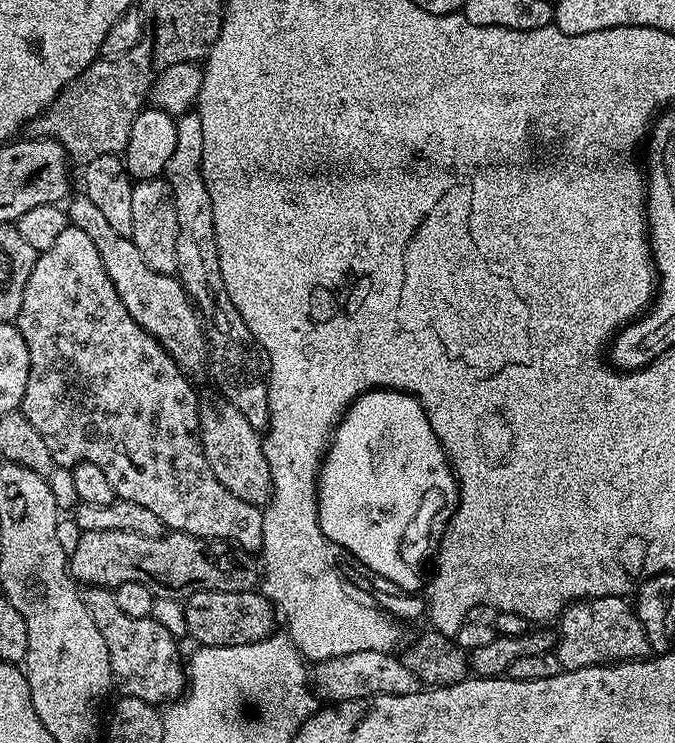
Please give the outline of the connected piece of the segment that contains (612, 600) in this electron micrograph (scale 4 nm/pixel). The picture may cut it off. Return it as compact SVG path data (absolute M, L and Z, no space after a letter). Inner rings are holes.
M596 596L593 600L578 600L560 613L559 624L554 651L561 669L570 672L586 666L639 660L650 652L635 607L623 596Z

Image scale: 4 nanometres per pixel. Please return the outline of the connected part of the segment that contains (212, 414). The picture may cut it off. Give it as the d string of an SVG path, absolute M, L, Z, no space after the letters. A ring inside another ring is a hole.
M227 402L220 404L205 405L201 409L200 446L203 456L210 463L219 484L235 497L257 506L267 505L272 494L272 479L261 433Z

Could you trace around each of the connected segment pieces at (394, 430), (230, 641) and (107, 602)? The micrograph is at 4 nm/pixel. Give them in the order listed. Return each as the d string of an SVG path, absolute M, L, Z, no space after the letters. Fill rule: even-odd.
M373 390L362 393L357 400L352 401L352 405L344 411L333 431L328 450L325 452L320 466L320 478L316 482L316 513L320 519L322 534L329 542L335 545L337 549L345 548L358 563L368 564L369 570L374 575L389 580L392 583L389 585L393 589L408 593L419 593L421 591L420 571L424 568L424 559L427 558L428 551L430 551L430 556L433 549L439 545L440 537L443 536L449 520L452 519L453 512L456 511L457 503L458 485L452 471L452 465L448 463L448 456L426 418L424 407L420 405L420 401L416 397L409 396L406 392Z
M210 590L193 592L182 604L185 616L187 635L196 639L197 645L205 648L229 648L246 646L250 642L264 640L277 631L278 616L267 595L259 591L227 592ZM188 600L188 601L186 601Z
M88 586L82 595L90 618L94 618L94 626L98 626L98 634L102 634L106 642L115 691L118 690L120 696L138 698L157 706L179 700L186 688L186 664L183 659L180 661L177 637L151 616L130 618L130 614L122 614L110 588Z

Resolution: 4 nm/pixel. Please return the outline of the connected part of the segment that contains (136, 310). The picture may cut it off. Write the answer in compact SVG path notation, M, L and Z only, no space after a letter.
M83 194L73 195L67 201L66 211L71 227L86 230L90 234L90 242L98 246L98 258L102 258L102 266L106 266L106 274L110 282L114 282L114 290L126 306L130 318L142 326L151 336L163 346L174 358L174 362L186 374L200 372L209 367L208 342L202 317L196 310L196 305L186 294L186 290L175 276L159 276L146 262L142 262L142 254L138 254L138 246L134 246L131 236L118 234L110 221L98 211L98 206L90 202Z

